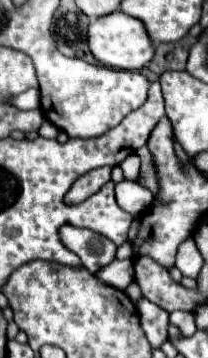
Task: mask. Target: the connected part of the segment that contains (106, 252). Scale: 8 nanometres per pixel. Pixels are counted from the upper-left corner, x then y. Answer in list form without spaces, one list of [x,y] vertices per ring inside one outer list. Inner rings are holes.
[[[63,226],[61,228],[61,242],[69,250],[73,250],[81,258],[81,264],[93,274],[115,260],[117,246],[111,240],[95,234],[93,230]]]

